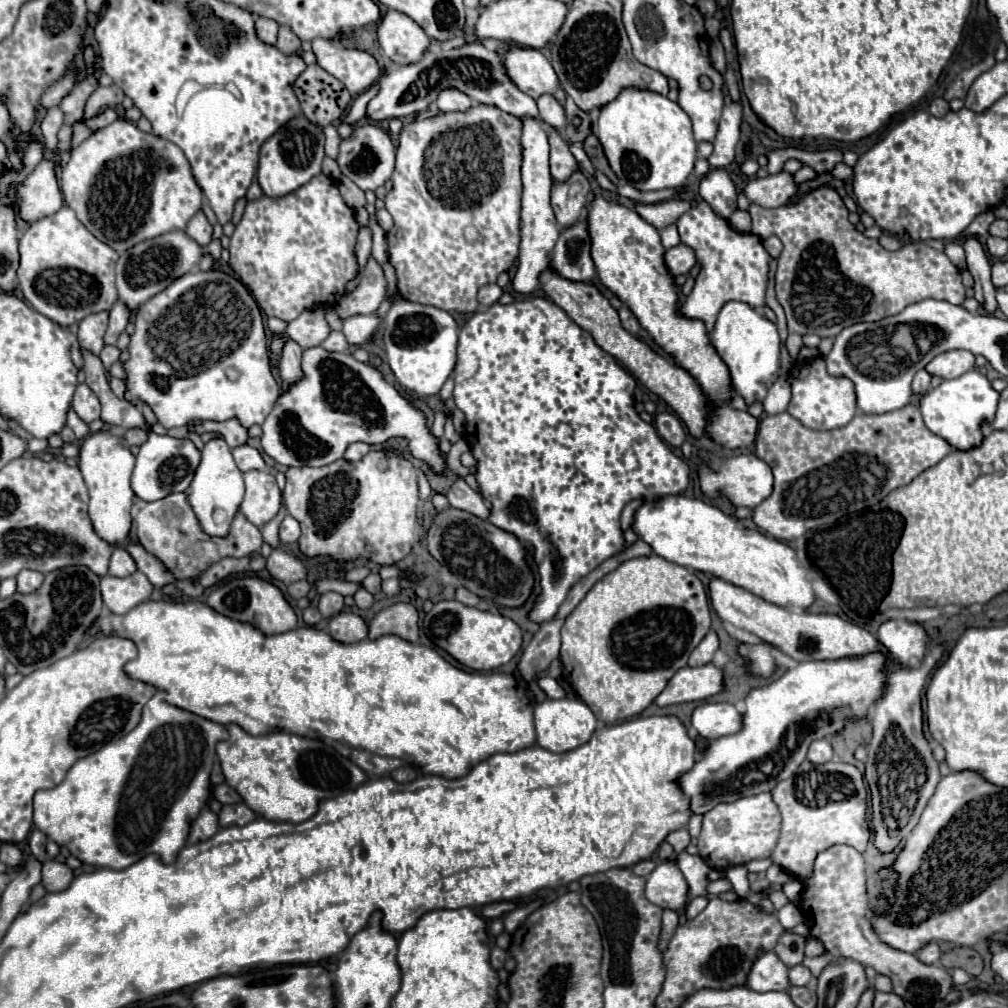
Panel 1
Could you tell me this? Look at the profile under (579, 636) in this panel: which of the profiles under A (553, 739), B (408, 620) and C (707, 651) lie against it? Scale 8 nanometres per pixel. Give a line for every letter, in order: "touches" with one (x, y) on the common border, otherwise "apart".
A: touches (589, 708)
B: apart
C: touches (697, 645)

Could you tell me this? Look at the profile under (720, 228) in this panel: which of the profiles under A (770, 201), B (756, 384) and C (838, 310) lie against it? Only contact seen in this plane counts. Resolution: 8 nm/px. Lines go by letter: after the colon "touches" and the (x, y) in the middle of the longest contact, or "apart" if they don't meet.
A: apart
B: touches (728, 301)
C: touches (757, 235)

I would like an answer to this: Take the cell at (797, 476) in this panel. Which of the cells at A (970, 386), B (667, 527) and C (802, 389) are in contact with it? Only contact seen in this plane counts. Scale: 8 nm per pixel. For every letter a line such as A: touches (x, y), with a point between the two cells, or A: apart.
A: touches (929, 429)
B: touches (774, 537)
C: touches (819, 429)

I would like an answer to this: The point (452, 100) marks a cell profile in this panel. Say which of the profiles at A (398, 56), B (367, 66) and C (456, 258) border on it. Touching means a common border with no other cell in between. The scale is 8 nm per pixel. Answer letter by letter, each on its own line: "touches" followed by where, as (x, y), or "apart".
A: apart
B: apart
C: touches (459, 112)

